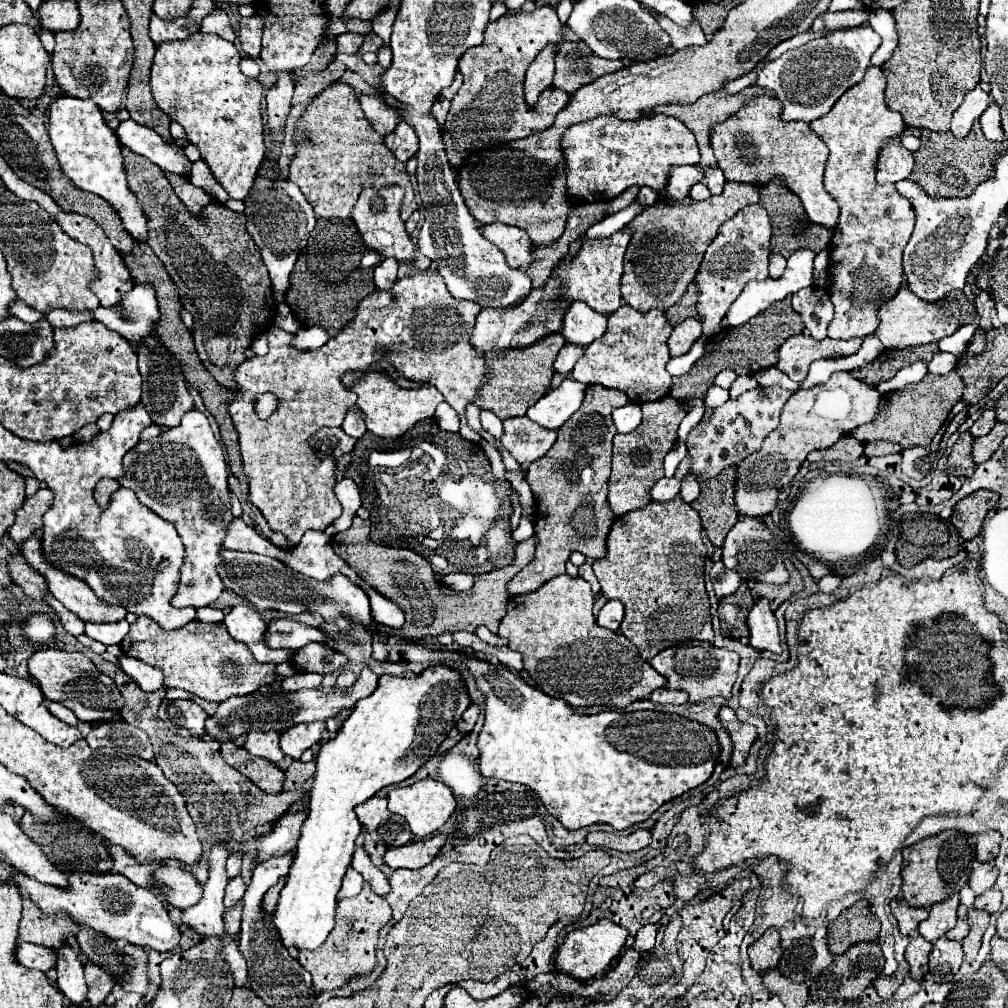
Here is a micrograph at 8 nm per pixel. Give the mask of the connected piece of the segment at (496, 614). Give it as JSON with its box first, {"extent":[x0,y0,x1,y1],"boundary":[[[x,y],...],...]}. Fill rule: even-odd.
{"extent":[331,516,537,640],"boundary":[[[355,516],[353,526],[349,530],[339,532],[331,538],[331,546],[337,552],[337,556],[343,558],[351,568],[355,568],[357,574],[369,586],[373,586],[377,592],[381,592],[383,596],[387,596],[403,606],[403,610],[405,610],[403,636],[409,640],[421,640],[425,636],[439,636],[445,630],[475,632],[475,628],[481,624],[487,626],[493,634],[497,634],[497,626],[499,626],[501,618],[505,616],[505,604],[509,598],[505,584],[523,566],[527,566],[533,560],[535,546],[537,546],[537,536],[517,542],[513,564],[475,576],[475,586],[471,590],[465,590],[465,594],[463,594],[463,592],[453,592],[447,586],[443,588],[439,584],[439,580],[435,578],[429,562],[425,558],[421,558],[419,554],[415,554],[413,550],[375,544],[369,538],[369,524],[371,524],[369,520],[361,520],[359,516]]]}

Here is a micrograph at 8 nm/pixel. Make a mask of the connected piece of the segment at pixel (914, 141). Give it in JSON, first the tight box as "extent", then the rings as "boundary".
{"extent":[901,125,921,152],"boundary":[[[905,125],[903,129],[903,137],[901,138],[901,146],[903,146],[903,148],[907,148],[907,150],[911,150],[911,152],[915,152],[915,150],[919,148],[919,144],[921,144],[921,142],[919,142],[919,138],[917,138],[917,136],[913,136],[909,127]]]}

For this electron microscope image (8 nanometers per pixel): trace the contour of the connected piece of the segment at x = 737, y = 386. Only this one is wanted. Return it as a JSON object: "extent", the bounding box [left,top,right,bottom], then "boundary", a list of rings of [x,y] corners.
{"extent":[729,376,759,400],"boundary":[[[737,376],[737,380],[733,382],[733,386],[731,386],[731,390],[729,390],[729,396],[731,396],[731,400],[735,400],[739,394],[743,394],[743,392],[749,392],[749,390],[753,390],[753,388],[757,388],[759,384],[757,384],[757,380],[753,378],[753,376]]]}

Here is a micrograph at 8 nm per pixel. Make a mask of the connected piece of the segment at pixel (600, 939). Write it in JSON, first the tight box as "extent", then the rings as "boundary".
{"extent":[555,918,627,982],"boundary":[[[603,918],[603,920],[595,922],[593,926],[573,930],[565,936],[563,944],[555,952],[555,972],[567,974],[579,982],[603,976],[607,972],[607,968],[611,966],[611,960],[615,960],[621,954],[621,950],[625,946],[625,938],[627,938],[627,930],[617,926],[609,918]]]}

